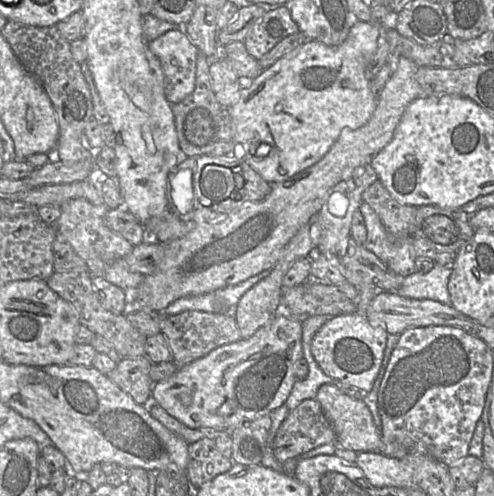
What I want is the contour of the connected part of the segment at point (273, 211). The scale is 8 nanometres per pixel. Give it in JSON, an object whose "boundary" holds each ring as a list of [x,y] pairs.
{"boundary":[[[399,56],[397,69],[381,92],[370,120],[357,129],[344,129],[323,158],[313,166],[283,182],[271,184],[271,192],[264,200],[246,201],[239,208],[225,213],[214,212],[209,207],[195,209],[191,203],[192,210],[189,213],[176,216],[185,222],[192,220],[194,228],[181,238],[162,243],[164,258],[158,269],[146,275],[139,286],[134,291],[130,291],[129,297],[159,312],[179,298],[207,294],[238,284],[266,269],[273,268],[291,239],[319,212],[326,194],[340,181],[348,178],[356,167],[371,163],[371,158],[392,140],[407,105],[421,96],[421,89],[415,77],[418,68],[410,59]]]}

